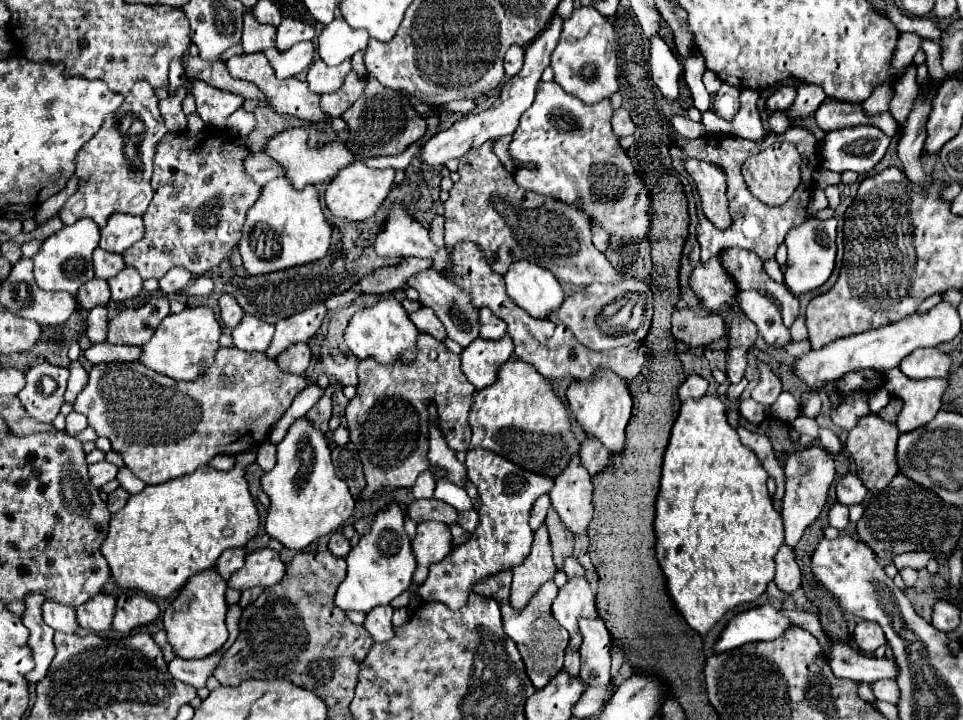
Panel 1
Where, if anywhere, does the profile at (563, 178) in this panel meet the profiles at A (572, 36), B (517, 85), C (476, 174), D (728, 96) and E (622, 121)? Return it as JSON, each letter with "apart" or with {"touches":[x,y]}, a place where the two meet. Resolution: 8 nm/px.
{"A":{"touches":[576,95]},"B":{"touches":[526,109]},"C":{"touches":[550,198]},"D":"apart","E":{"touches":[612,127]}}

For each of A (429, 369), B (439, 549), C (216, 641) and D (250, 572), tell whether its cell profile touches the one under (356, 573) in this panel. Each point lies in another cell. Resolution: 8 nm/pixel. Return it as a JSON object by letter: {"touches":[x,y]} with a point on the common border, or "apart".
{"A":{"touches":[380,494]},"B":{"touches":[415,559]},"C":"apart","D":"apart"}

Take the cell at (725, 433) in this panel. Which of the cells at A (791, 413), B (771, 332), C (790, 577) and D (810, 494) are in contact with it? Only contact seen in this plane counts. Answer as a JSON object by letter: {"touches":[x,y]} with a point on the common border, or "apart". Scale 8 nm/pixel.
{"A":"apart","B":"apart","C":{"touches":[774,561]},"D":{"touches":[782,525]}}

